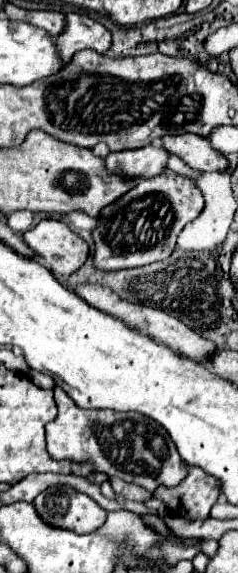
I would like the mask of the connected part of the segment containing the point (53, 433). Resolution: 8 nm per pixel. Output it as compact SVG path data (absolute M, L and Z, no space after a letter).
M55 387L55 403L59 415L45 425L47 451L53 459L89 461L109 479L119 477L127 483L145 487L147 491L155 491L155 487L175 487L187 477L187 469L183 461L179 463L179 453L175 451L171 437L153 419L139 413L79 409L61 387Z

